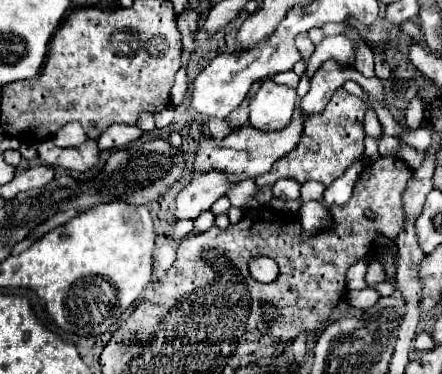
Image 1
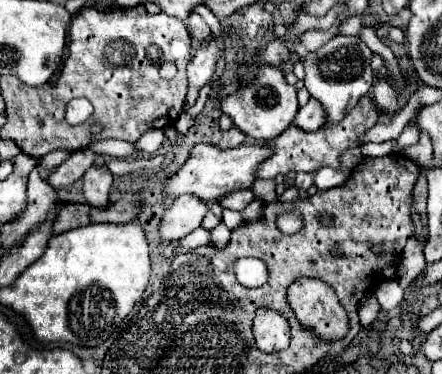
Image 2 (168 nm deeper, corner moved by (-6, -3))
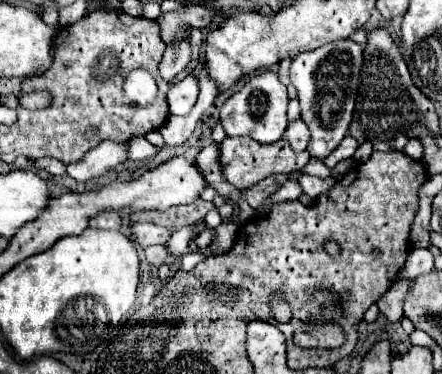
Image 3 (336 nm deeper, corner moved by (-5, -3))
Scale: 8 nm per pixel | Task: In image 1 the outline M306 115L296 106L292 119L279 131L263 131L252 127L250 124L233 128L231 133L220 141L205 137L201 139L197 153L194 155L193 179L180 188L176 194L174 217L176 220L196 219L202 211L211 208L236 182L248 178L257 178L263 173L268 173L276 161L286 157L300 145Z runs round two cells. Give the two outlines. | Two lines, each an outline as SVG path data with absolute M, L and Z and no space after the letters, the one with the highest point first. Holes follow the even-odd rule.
M296 106L289 125L279 131L263 131L246 124L233 128L231 133L220 141L207 136L201 139L197 153L194 155L194 172L222 171L234 182L260 177L263 173L268 173L276 161L288 156L297 145L300 145L305 120L306 115L299 106Z
M222 171L196 172L190 183L176 194L174 217L176 220L196 219L202 211L211 208L236 182Z

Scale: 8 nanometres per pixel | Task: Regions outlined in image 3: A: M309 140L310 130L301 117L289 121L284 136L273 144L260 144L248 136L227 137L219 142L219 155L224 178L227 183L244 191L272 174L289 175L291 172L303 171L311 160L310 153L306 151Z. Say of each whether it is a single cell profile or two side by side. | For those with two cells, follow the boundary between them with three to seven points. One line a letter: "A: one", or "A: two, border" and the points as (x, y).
A: two, border (282, 137), (296, 152), (305, 149)

